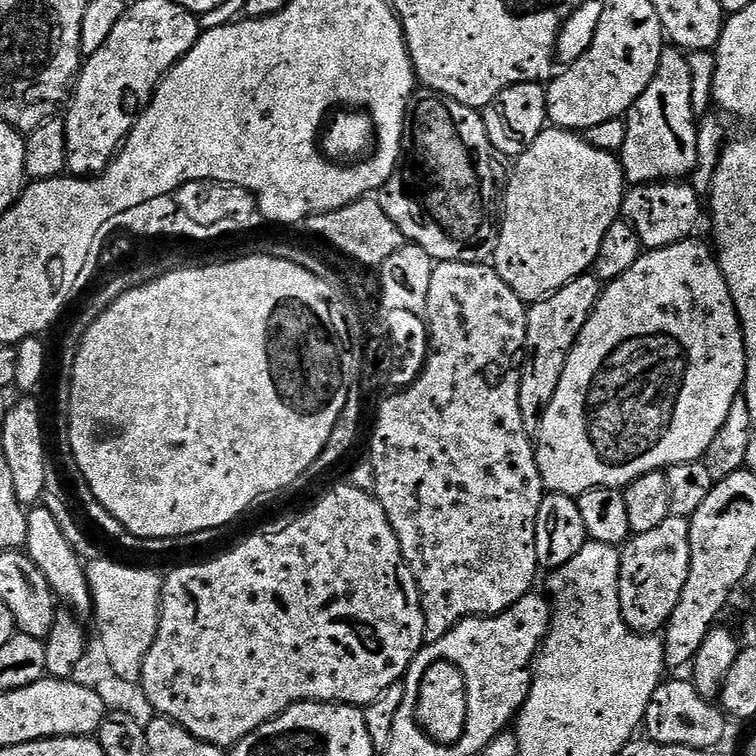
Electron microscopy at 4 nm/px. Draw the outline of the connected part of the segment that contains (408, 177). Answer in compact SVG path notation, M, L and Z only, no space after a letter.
M424 90L408 106L400 160L394 174L380 189L378 199L405 241L422 246L433 261L483 264L495 257L500 241L502 185L506 180L503 163L500 151L490 142L490 134L486 134L484 117L477 109L438 92Z

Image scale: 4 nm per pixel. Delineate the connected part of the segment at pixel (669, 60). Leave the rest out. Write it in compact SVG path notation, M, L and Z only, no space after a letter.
M675 46L665 47L656 77L634 102L626 117L626 142L618 153L629 185L683 181L695 173L698 158L698 117L691 108L691 72L688 56Z

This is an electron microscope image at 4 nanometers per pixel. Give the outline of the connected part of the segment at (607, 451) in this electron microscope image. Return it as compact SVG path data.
M696 238L683 240L674 246L653 248L641 254L638 262L634 262L634 266L630 266L630 270L626 270L622 278L607 281L586 326L582 326L582 334L578 334L576 345L566 358L562 382L558 382L554 402L550 402L540 423L538 443L535 445L536 461L545 489L549 493L560 492L564 496L575 498L591 488L623 489L630 482L634 482L634 478L647 472L659 472L682 462L701 459L710 442L714 442L714 434L722 430L722 422L726 422L726 414L730 414L734 398L741 395L748 355L744 352L744 330L740 326L740 316L732 301L728 283L720 269L719 259L709 245L708 248L699 244Z

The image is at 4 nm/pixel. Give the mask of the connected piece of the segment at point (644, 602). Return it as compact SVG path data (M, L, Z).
M668 516L654 530L632 536L620 548L620 605L622 618L630 630L656 634L667 624L674 606L682 598L682 588L690 574L689 517Z

